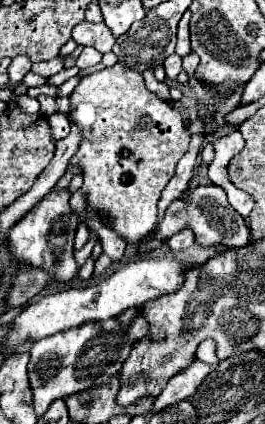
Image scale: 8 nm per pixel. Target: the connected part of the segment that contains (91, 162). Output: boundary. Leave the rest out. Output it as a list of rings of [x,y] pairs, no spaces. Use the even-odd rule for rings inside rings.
[[[116,63],[80,80],[80,75],[70,78],[58,93],[58,97],[69,96],[74,90],[68,117],[76,121],[84,135],[78,153],[70,161],[82,169],[84,185],[72,195],[70,203],[84,223],[86,197],[88,205],[100,215],[110,211],[114,219],[112,229],[128,243],[140,243],[156,227],[160,193],[174,177],[176,163],[186,153],[190,135],[180,113],[146,89],[140,71]]]

